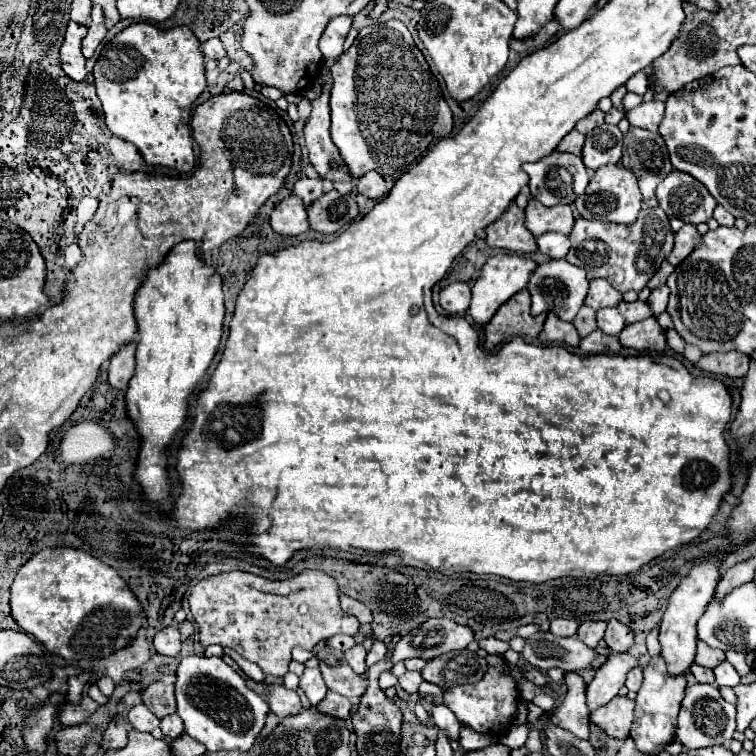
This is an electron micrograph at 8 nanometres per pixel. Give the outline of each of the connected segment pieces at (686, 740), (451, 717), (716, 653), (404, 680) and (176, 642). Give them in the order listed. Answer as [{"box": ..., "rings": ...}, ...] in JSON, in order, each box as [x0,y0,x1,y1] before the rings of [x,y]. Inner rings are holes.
[{"box":[674,684,736,748],"rings":[[[694,684],[686,688],[686,696],[682,700],[682,708],[678,714],[676,734],[674,740],[678,740],[684,748],[706,748],[714,744],[728,744],[732,740],[732,734],[736,730],[736,708],[734,704],[728,704],[718,688],[714,684]]]},{"box":[430,703,461,742],"rings":[[[433,703],[430,714],[432,714],[434,724],[436,724],[440,730],[444,728],[444,730],[448,732],[448,738],[450,738],[452,742],[459,739],[461,723],[446,705]]]},{"box":[696,642,726,668],"rings":[[[698,642],[698,654],[696,654],[696,664],[706,666],[706,668],[716,668],[726,660],[726,654],[722,650],[712,650],[710,646],[704,646],[704,642]]]},{"box":[398,672,422,694],"rings":[[[404,672],[404,674],[398,678],[398,684],[400,684],[400,688],[402,688],[404,692],[414,694],[414,692],[418,692],[418,686],[422,684],[422,676],[420,676],[420,672]]]},{"box":[154,626,180,656],"rings":[[[168,626],[154,636],[154,648],[162,656],[178,656],[180,652],[180,632],[176,626]]]}]

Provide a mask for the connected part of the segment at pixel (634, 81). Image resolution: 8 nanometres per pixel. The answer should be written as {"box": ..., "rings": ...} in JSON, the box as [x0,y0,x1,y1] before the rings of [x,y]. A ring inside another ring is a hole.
{"box":[626,72,646,94],"rings":[[[644,72],[634,74],[634,76],[632,76],[632,78],[626,82],[626,88],[628,88],[630,92],[644,94],[644,92],[646,92],[646,76],[644,76]]]}

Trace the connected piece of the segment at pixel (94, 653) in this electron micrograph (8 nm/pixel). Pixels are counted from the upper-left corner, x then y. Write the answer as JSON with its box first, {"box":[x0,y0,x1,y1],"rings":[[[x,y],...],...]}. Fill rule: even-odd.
{"box":[10,548,146,660],"rings":[[[46,548],[34,554],[14,578],[10,606],[12,618],[18,622],[18,626],[64,660],[106,658],[122,648],[128,648],[138,636],[140,628],[146,628],[144,608],[118,572],[106,566],[102,560],[76,548]]]}

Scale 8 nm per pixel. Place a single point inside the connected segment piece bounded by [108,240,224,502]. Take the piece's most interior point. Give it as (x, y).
(179, 309)

